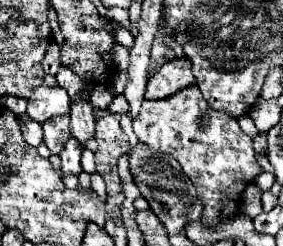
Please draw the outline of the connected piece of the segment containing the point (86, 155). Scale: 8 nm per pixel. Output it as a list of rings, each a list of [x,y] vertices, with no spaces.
[[[84,148],[81,155],[81,166],[84,172],[92,174],[96,172],[94,154],[87,148]]]

